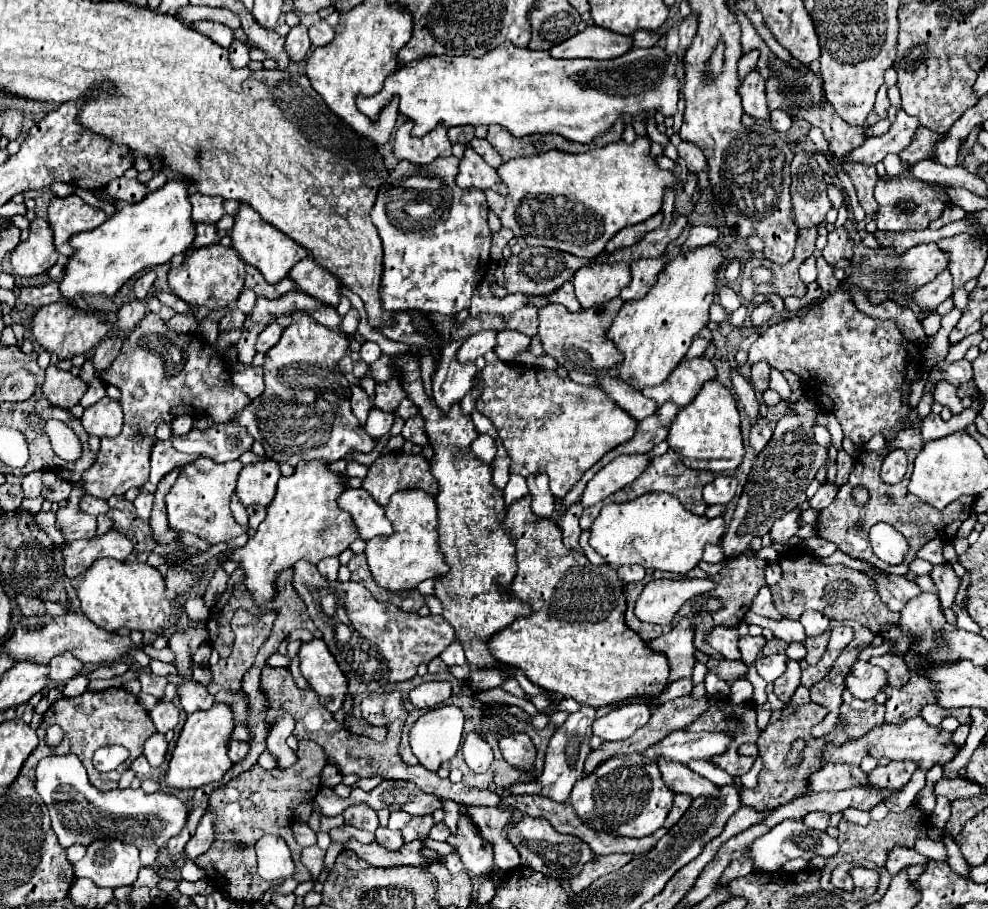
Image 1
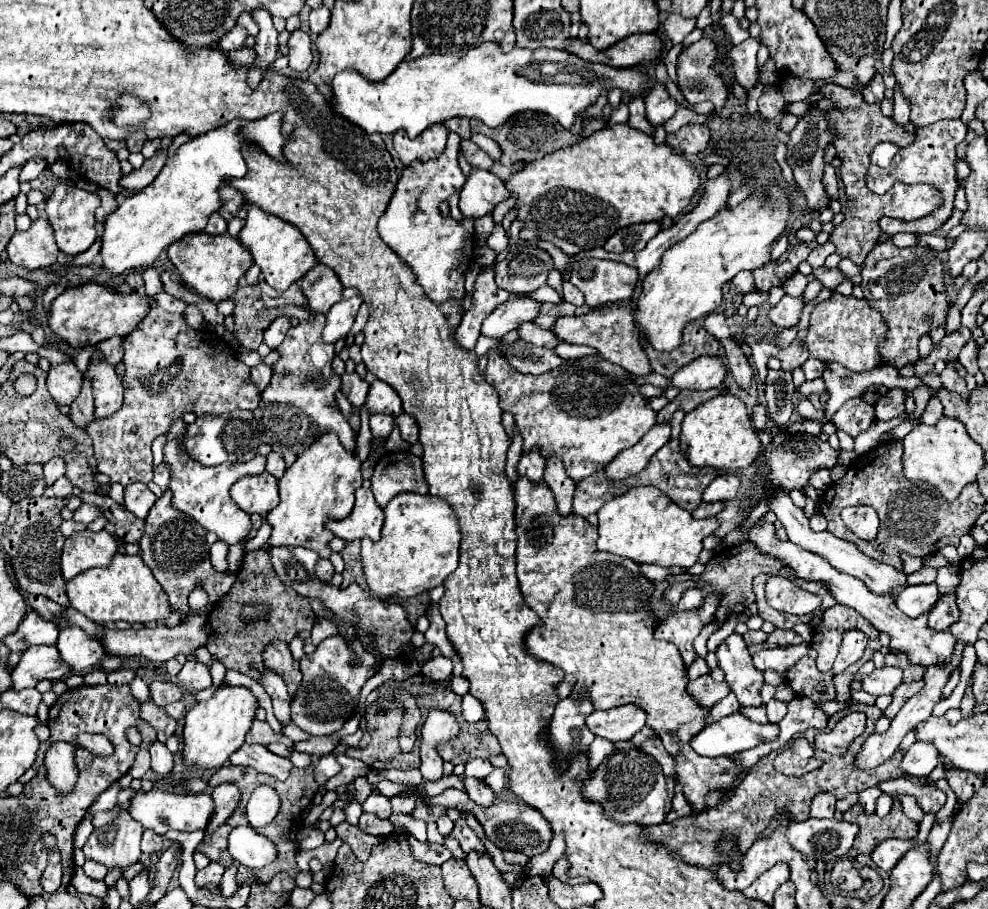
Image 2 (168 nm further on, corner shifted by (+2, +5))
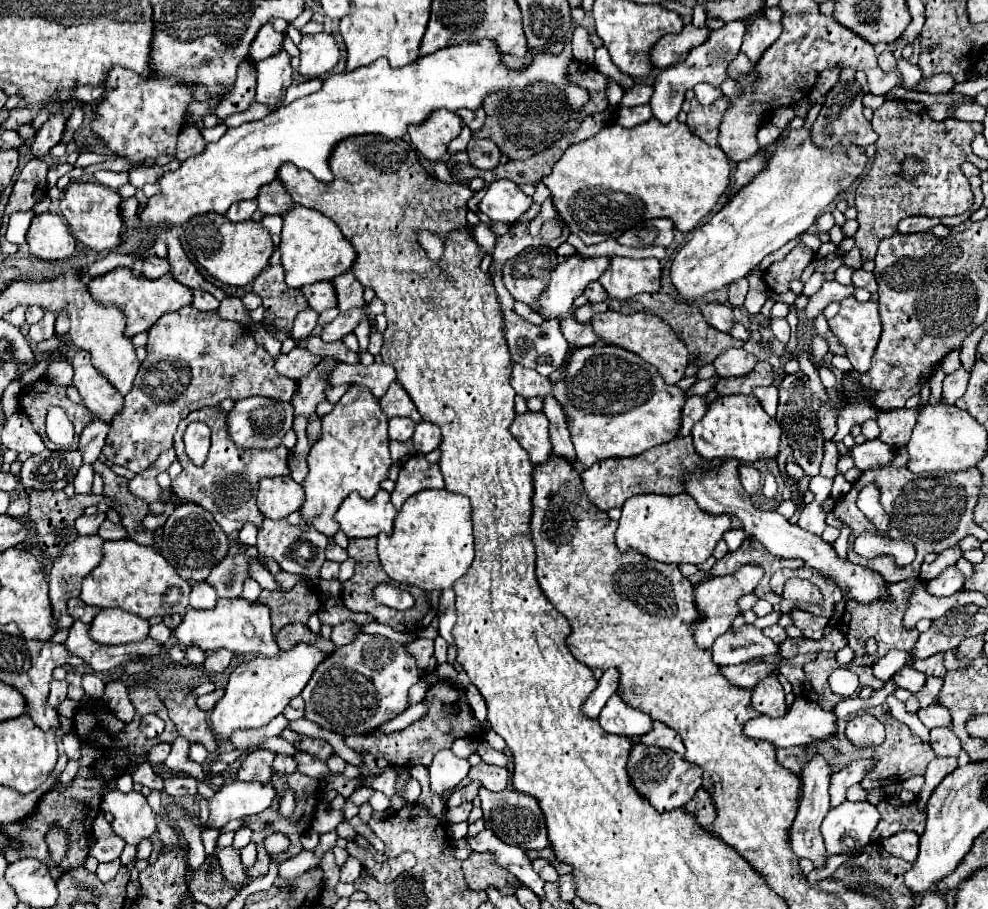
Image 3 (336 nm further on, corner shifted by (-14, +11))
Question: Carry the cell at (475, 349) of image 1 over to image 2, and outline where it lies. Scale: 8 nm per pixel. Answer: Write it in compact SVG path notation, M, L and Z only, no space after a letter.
M510 295L484 319L482 335L504 337L508 331L518 329L522 323L532 323L538 317L540 305L540 301L530 299L528 295Z

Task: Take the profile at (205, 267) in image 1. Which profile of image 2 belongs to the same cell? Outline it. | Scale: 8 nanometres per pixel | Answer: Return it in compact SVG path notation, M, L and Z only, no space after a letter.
M192 233L192 237L182 237L176 241L176 245L168 247L168 257L178 269L180 277L188 287L192 287L198 295L220 303L224 299L230 299L234 291L238 289L240 277L250 269L252 255L244 245L240 245L238 237L230 237L228 233L220 237L212 237L206 233Z

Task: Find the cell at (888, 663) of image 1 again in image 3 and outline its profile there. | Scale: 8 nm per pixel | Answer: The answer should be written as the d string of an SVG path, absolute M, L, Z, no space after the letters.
M942 653L932 655L932 657L928 657L928 659L914 659L910 667L922 671L922 673L928 675L928 677L930 677L930 675L934 675L934 677L944 677L944 673L946 673L944 655L942 655Z

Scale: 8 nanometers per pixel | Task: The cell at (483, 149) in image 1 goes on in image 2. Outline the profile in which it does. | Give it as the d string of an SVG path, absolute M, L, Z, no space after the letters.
M466 139L466 141L460 143L460 151L462 151L462 155L466 157L466 161L468 161L472 167L490 169L490 167L494 165L494 161L492 161L476 143L472 143L470 139Z

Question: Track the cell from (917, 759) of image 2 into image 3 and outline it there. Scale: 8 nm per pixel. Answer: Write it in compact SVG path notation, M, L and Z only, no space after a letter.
M948 727L932 729L930 731L930 745L938 757L958 757L958 753L962 749L960 741L956 739L956 735Z

